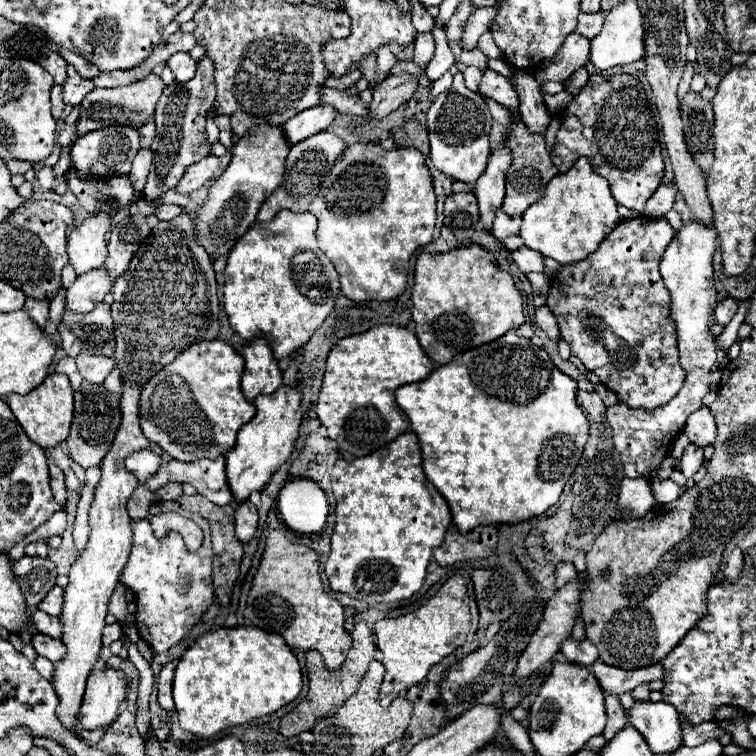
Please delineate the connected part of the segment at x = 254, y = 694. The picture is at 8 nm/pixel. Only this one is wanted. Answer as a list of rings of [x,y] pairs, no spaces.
[[[256,626],[218,628],[202,634],[180,658],[172,684],[180,726],[200,738],[212,738],[226,728],[272,714],[290,704],[300,690],[298,658],[282,636]]]

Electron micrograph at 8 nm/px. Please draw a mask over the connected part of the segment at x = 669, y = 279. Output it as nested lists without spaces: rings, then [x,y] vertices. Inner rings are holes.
[[[692,220],[674,234],[674,240],[668,244],[660,262],[662,280],[672,296],[672,320],[676,322],[676,330],[678,330],[680,364],[686,372],[686,382],[682,390],[668,404],[658,406],[654,410],[630,408],[628,404],[618,402],[610,406],[606,412],[608,422],[612,426],[614,446],[624,464],[624,474],[630,478],[648,476],[652,482],[652,494],[660,504],[670,504],[682,494],[682,488],[678,488],[676,482],[672,480],[662,482],[656,478],[660,462],[666,458],[672,438],[680,434],[688,416],[702,406],[702,398],[706,396],[708,386],[720,382],[720,372],[712,370],[716,366],[716,344],[714,344],[714,336],[710,334],[710,326],[714,324],[712,320],[714,308],[718,300],[718,292],[714,288],[714,270],[712,270],[712,256],[718,242],[716,238],[718,236],[714,228],[706,228],[702,222]]]

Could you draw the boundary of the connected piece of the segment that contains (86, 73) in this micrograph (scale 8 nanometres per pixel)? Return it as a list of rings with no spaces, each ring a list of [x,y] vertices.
[[[60,48],[58,52],[60,52],[60,56],[62,56],[68,64],[72,64],[72,66],[78,70],[78,74],[80,74],[82,78],[94,78],[94,76],[98,74],[98,68],[96,68],[94,64],[90,64],[90,62],[88,62],[84,56],[80,56],[78,52],[64,50],[64,48]]]

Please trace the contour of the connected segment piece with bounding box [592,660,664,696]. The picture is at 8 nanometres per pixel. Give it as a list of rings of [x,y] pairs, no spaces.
[[[596,660],[592,664],[592,674],[606,694],[620,696],[624,692],[632,692],[640,684],[660,680],[664,672],[662,672],[662,664],[650,668],[638,668],[638,672],[622,672],[622,668],[610,668],[608,664]]]

